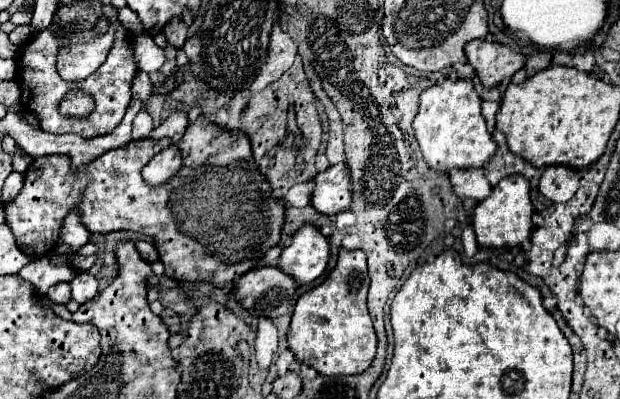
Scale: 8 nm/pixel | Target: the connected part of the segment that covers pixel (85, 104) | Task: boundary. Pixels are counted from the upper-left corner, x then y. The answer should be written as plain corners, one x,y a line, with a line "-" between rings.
69,90
67,98
59,102
59,112
67,118
85,118
91,110
95,110
95,102
91,94
83,94
83,90

